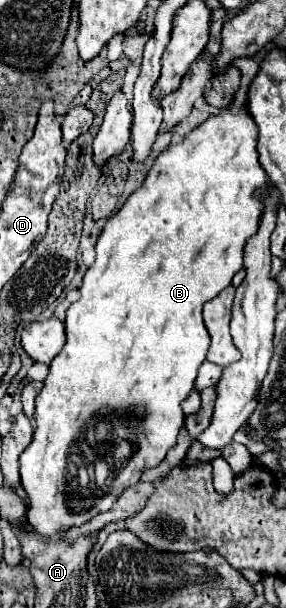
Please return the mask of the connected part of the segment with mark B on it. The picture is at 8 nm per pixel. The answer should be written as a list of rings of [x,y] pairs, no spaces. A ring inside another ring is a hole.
[[[231,101],[229,107],[219,109],[217,115],[211,115],[187,133],[179,145],[163,149],[143,185],[133,191],[125,205],[105,223],[95,245],[95,263],[87,269],[79,287],[81,299],[67,309],[67,343],[51,361],[45,387],[35,401],[33,441],[19,457],[21,483],[29,495],[27,519],[33,529],[47,539],[57,539],[71,525],[83,525],[97,513],[111,509],[117,497],[127,487],[135,485],[147,469],[159,465],[175,445],[177,433],[185,423],[181,403],[189,397],[197,369],[205,361],[209,349],[209,333],[203,323],[201,307],[231,285],[233,275],[243,269],[245,243],[257,233],[265,211],[263,195],[257,197],[255,191],[267,193],[269,179],[259,167],[255,145],[257,125],[249,115],[247,105],[243,103],[235,113]],[[129,409],[141,409],[143,415],[157,415],[157,425],[151,423],[151,427],[139,433],[135,439],[137,451],[119,471],[117,479],[111,481],[113,487],[107,487],[105,491],[103,483],[103,487],[97,489],[97,501],[85,501],[93,499],[95,493],[91,489],[67,485],[69,435],[73,435],[73,427],[81,427],[73,421],[85,421],[85,417],[91,417],[93,413]]]

